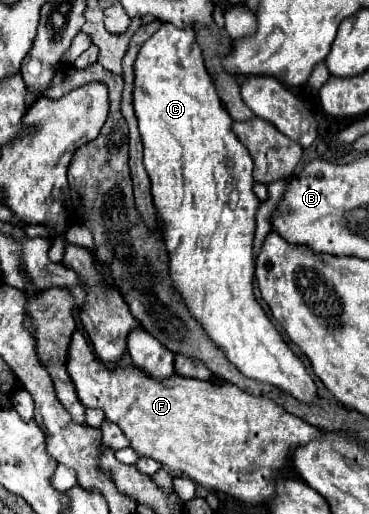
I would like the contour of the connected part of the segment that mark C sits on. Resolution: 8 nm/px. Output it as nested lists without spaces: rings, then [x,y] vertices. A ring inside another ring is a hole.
[[[165,22],[139,50],[135,60],[133,106],[145,146],[145,168],[151,178],[151,192],[161,222],[161,234],[169,252],[169,274],[191,316],[201,324],[215,348],[235,364],[247,378],[277,386],[299,402],[317,400],[317,386],[303,362],[291,352],[277,328],[253,294],[255,258],[255,214],[261,200],[253,192],[253,160],[231,130],[233,118],[221,104],[215,84],[205,70],[201,48],[191,28],[177,28]]]

